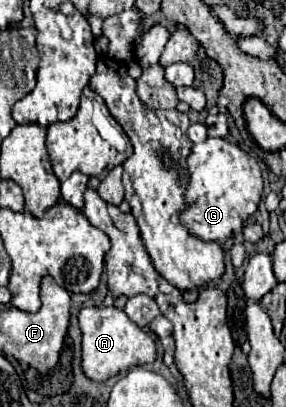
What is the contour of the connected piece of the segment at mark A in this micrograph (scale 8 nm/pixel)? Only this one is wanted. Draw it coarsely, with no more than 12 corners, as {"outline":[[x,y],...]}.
{"outline":[[80,310],[82,370],[104,382],[156,360],[124,310]]}

